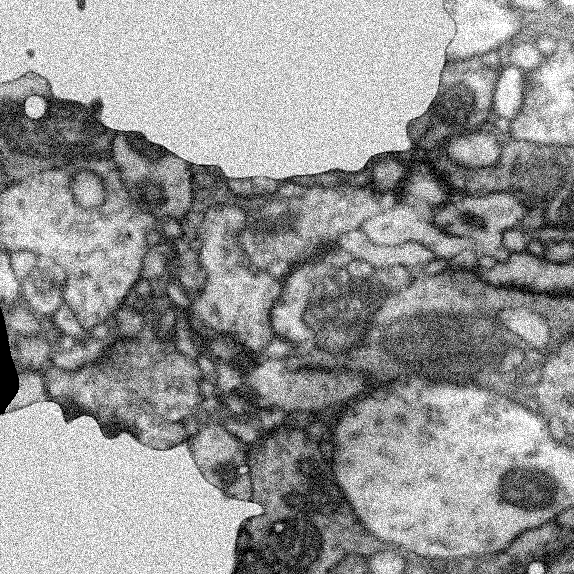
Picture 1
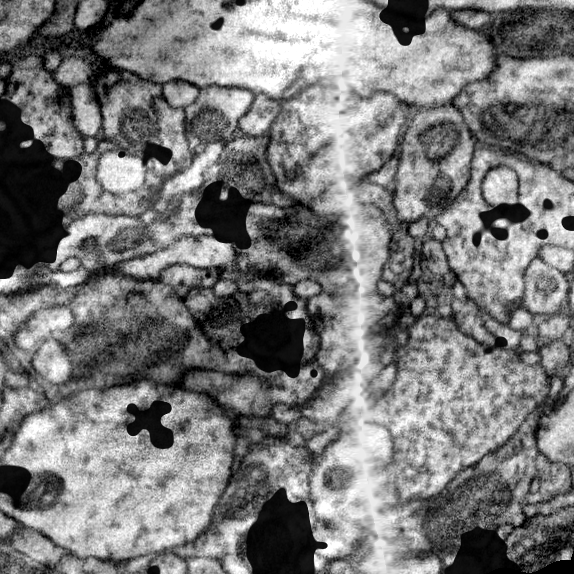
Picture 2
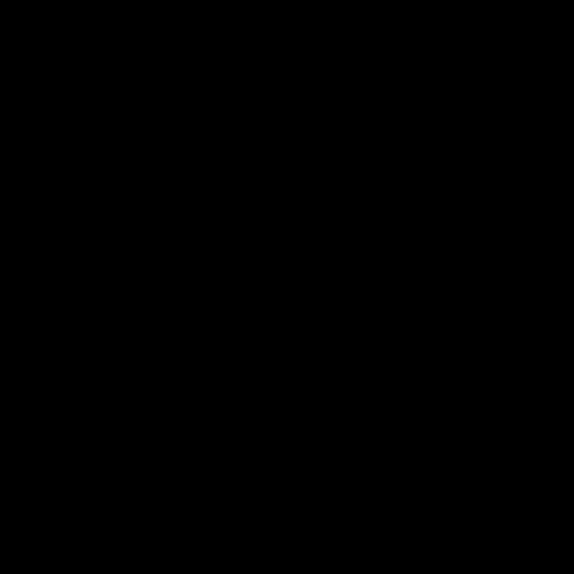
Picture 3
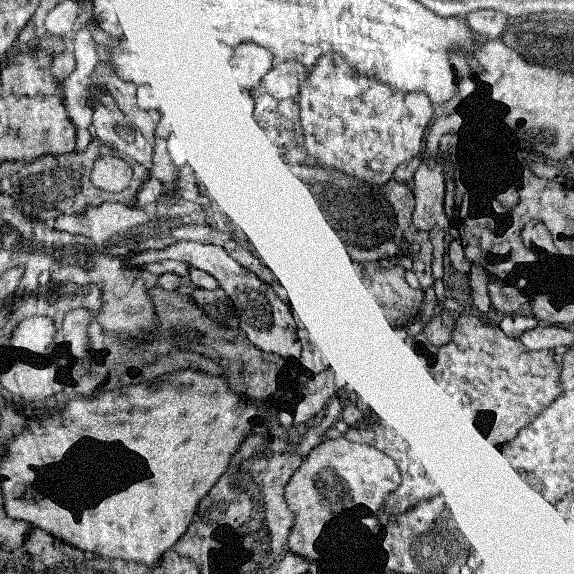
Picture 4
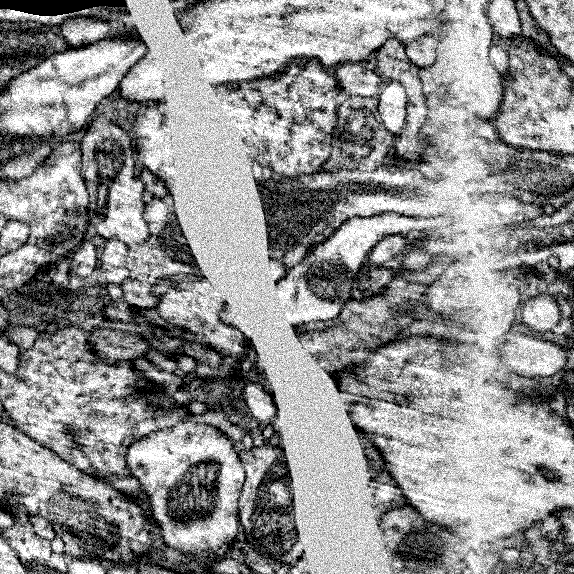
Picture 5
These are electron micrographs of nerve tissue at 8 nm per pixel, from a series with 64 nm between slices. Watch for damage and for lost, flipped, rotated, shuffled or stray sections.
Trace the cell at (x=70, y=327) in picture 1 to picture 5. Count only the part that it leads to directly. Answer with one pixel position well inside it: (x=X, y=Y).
(x=24, y=338)

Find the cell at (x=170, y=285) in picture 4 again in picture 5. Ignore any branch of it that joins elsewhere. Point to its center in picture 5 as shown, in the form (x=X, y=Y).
(x=416, y=261)

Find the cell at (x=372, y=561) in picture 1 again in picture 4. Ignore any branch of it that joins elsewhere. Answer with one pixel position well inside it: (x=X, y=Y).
(x=128, y=571)

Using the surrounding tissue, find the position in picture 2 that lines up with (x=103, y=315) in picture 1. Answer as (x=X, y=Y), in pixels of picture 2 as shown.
(x=484, y=313)

